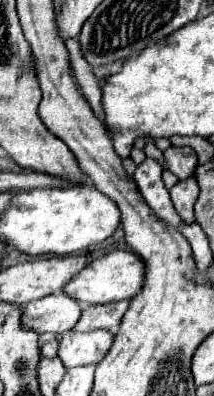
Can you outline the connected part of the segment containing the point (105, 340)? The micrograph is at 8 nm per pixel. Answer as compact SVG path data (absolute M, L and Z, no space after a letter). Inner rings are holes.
M70 330L62 336L58 358L66 368L98 364L112 346L114 336L108 330L92 330L92 332L76 332Z

